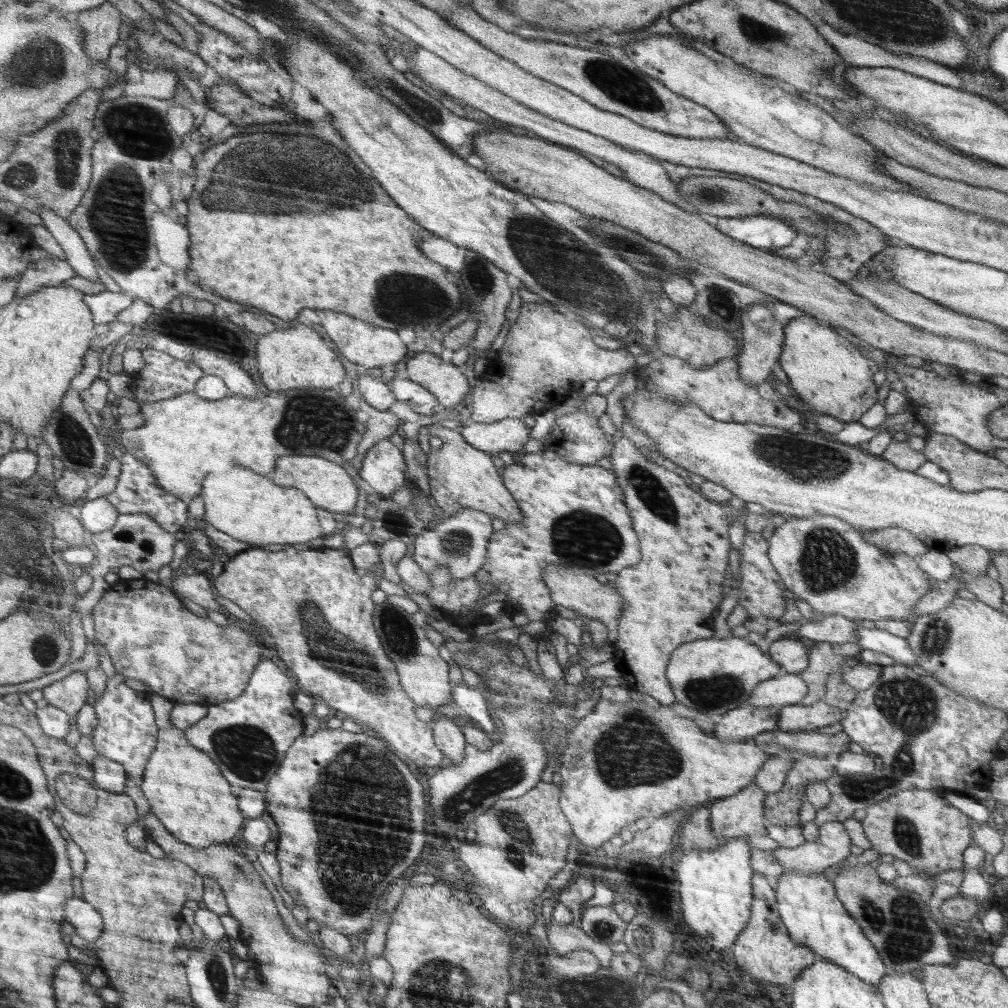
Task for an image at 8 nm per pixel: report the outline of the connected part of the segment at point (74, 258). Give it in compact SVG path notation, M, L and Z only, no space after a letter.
M41 208L41 213L38 215L42 218L44 227L52 233L57 243L62 247L70 267L74 268L74 273L88 281L92 281L92 283L97 283L99 277L96 266L94 266L82 237L66 220L47 208Z

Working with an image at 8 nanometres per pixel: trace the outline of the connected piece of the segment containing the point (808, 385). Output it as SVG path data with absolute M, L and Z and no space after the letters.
M804 314L785 326L784 344L777 363L788 376L792 392L820 414L833 416L844 423L856 422L879 402L879 388L873 379L879 363L866 358L854 343L844 339L832 326L810 315Z

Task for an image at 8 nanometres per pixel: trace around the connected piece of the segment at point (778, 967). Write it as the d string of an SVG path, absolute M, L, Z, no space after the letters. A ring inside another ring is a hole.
M756 872L753 874L752 884L752 916L730 948L729 955L735 955L737 965L754 980L766 980L776 986L792 986L806 967L815 964L817 956L808 946L794 942L790 937L777 906L776 890L769 880L760 875L760 872Z

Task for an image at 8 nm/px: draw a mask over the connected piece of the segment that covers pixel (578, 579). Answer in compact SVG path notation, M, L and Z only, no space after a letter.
M550 564L545 567L544 582L549 587L552 599L556 605L565 606L589 619L599 620L608 629L607 639L609 644L617 640L619 621L621 620L621 614L625 610L625 599L618 594L616 589L608 584L600 583L595 577L590 577L574 569L564 570L564 568L556 564Z

